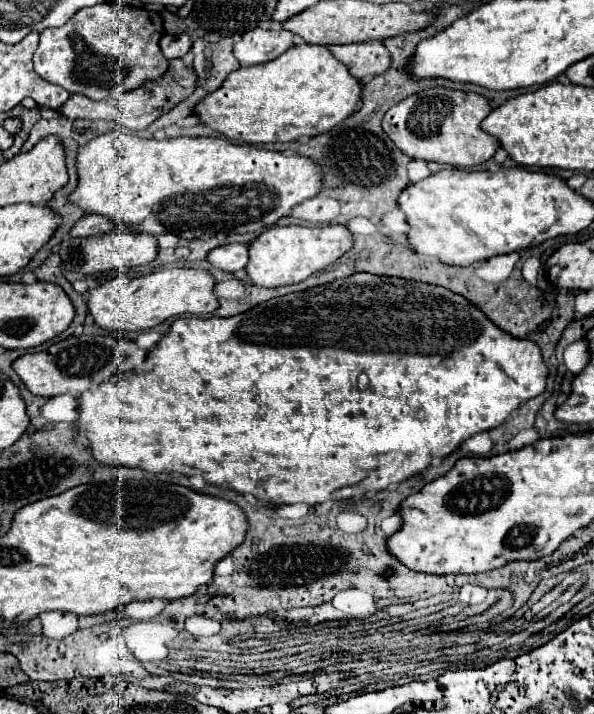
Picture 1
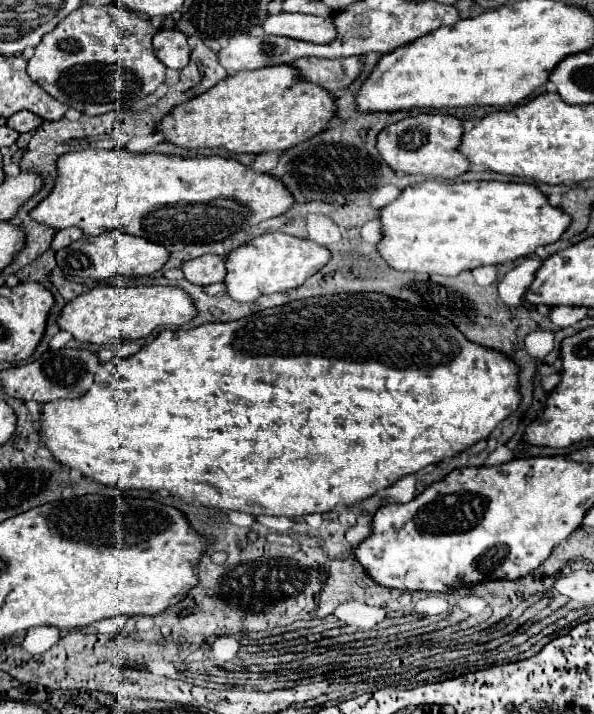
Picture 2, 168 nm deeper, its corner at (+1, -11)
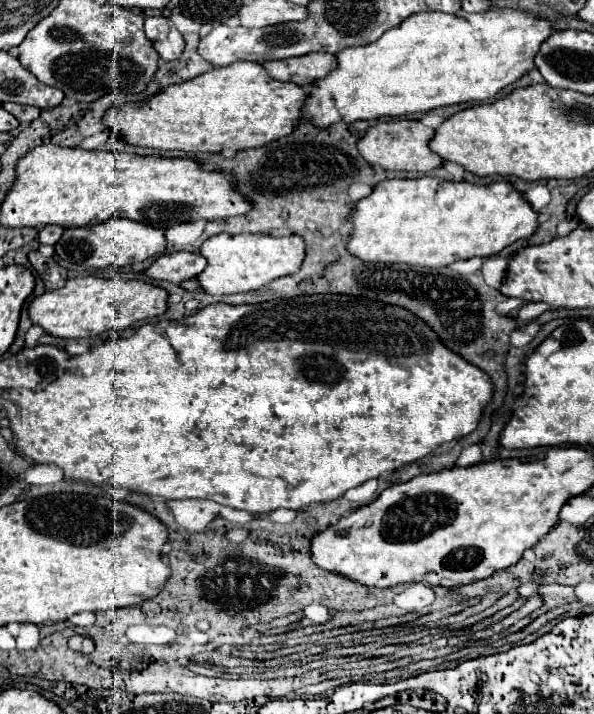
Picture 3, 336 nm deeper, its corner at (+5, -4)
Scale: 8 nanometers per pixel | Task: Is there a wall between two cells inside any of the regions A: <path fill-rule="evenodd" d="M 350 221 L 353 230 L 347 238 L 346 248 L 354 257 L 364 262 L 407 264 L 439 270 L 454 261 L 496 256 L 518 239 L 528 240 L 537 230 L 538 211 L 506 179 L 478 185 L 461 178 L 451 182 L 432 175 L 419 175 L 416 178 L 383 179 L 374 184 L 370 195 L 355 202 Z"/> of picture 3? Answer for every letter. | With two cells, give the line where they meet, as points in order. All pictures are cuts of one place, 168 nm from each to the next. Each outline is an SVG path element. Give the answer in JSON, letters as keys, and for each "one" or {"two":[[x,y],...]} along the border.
{"A":"one"}

